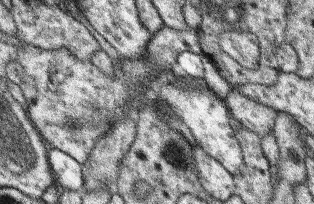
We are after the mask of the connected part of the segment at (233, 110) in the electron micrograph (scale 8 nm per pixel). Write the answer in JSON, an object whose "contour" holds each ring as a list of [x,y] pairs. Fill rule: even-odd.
{"contour":[[[236,89],[227,94],[224,104],[230,119],[241,123],[241,126],[249,131],[257,133],[260,138],[270,133],[270,131],[272,132],[274,119],[278,112],[271,107],[239,94]]]}

